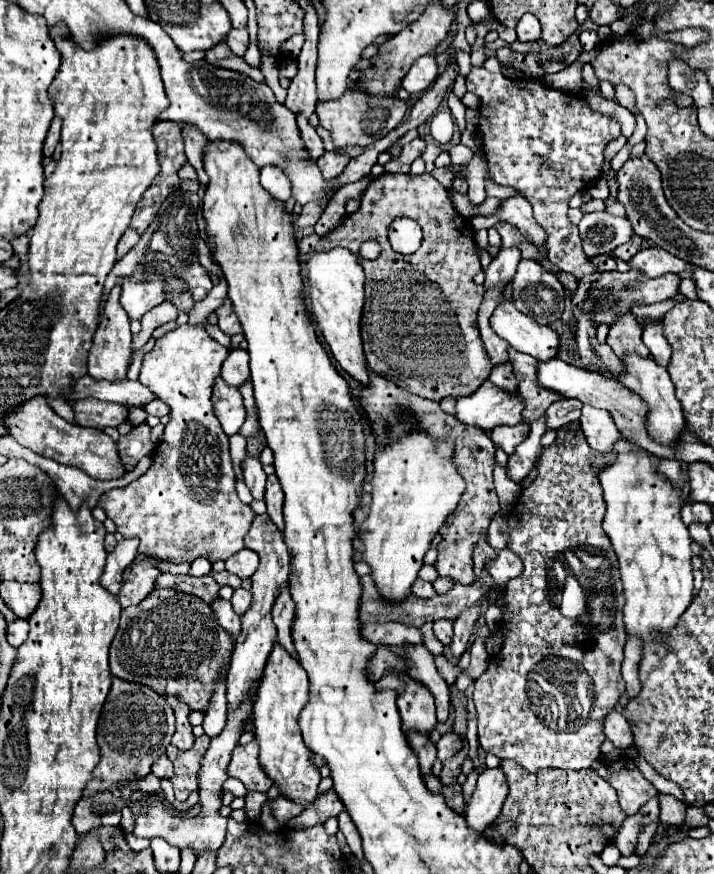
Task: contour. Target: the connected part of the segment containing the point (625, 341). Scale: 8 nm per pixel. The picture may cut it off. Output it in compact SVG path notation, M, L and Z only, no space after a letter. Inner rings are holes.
M627 312L611 324L607 344L613 348L613 352L619 358L623 358L627 352L637 352L641 356L649 356L649 350L643 344L641 334L643 334L643 328L641 328L639 320L631 312Z

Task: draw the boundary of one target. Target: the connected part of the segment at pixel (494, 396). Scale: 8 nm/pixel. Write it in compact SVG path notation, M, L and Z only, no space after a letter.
M485 380L481 388L457 400L457 420L467 426L493 430L495 426L515 426L521 422L525 404L519 394L509 394Z

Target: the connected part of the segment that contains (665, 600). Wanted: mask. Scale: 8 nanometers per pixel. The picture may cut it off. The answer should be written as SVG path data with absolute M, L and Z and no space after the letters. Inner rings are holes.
M645 450L619 452L611 468L607 466L599 474L607 502L603 530L617 552L625 588L623 622L627 634L639 638L649 636L653 630L671 630L691 604L693 592L693 550L689 530L681 520L681 490L657 472L659 460Z

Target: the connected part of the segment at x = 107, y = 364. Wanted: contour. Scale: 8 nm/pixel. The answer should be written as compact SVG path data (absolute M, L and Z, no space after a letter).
M117 284L107 298L101 324L93 336L93 346L89 350L89 376L95 380L109 380L109 382L125 380L131 364L131 330L129 330L127 314L119 304L119 292L121 292L121 286Z

